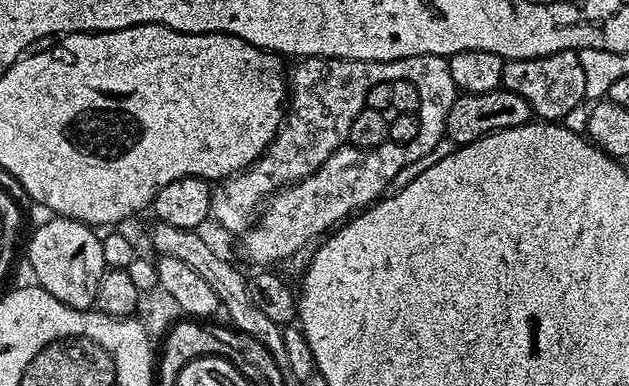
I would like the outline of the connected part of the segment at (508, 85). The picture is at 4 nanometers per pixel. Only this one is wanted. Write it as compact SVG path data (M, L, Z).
M573 49L557 51L544 57L526 57L516 61L507 59L503 63L502 88L521 95L529 103L532 114L548 123L559 123L579 104L585 101L585 71L581 67L578 52Z

